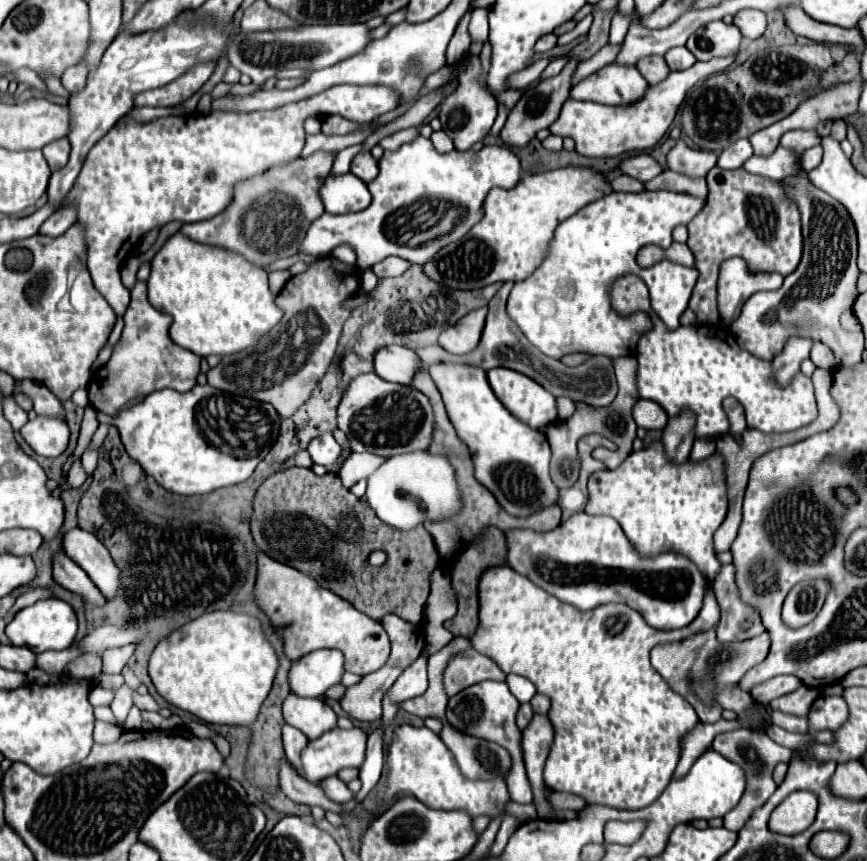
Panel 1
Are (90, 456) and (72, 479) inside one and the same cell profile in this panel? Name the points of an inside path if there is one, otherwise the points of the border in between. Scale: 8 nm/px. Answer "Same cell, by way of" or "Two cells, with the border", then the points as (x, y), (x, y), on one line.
Two cells, with the border (81, 460), (83, 464), (83, 469), (87, 472), (88, 476)

